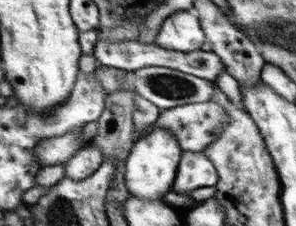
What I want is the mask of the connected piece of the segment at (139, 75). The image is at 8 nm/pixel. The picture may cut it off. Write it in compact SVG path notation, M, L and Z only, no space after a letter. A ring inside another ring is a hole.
M160 66L143 67L132 72L135 90L161 110L172 110L188 103L209 102L215 82Z

